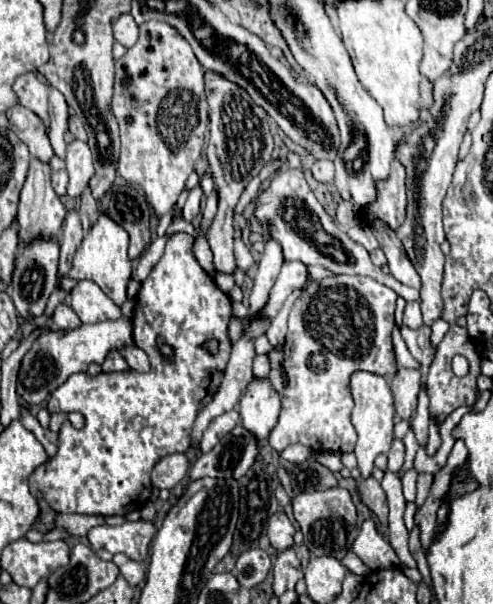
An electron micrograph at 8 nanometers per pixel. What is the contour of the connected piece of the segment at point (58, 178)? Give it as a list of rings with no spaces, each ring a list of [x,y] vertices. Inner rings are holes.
[[[63,169],[63,171],[55,171],[53,175],[51,175],[51,185],[53,185],[53,191],[59,195],[59,197],[63,197],[65,195],[65,191],[67,191],[67,171]]]

